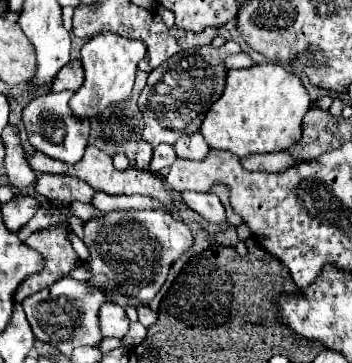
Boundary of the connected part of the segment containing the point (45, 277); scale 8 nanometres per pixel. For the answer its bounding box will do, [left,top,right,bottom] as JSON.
[16,228,78,302]

